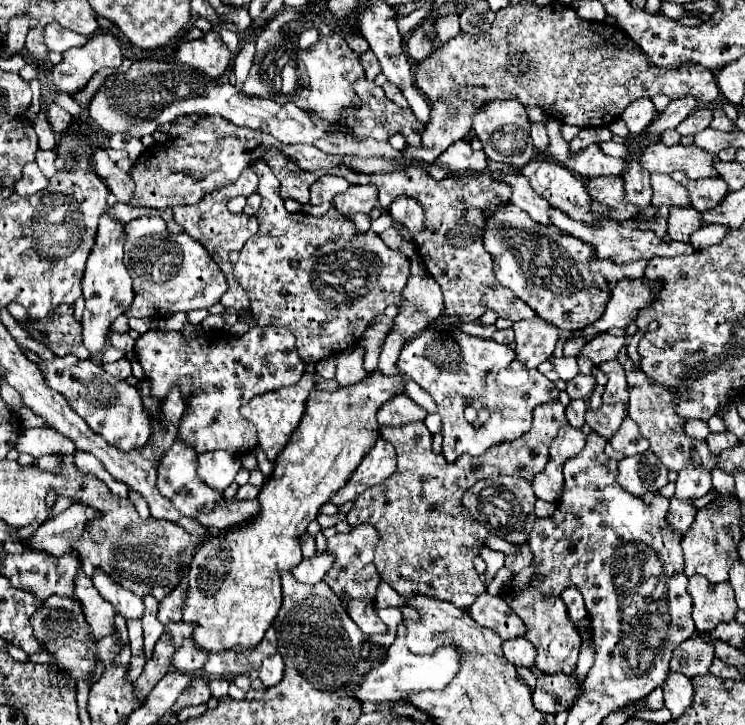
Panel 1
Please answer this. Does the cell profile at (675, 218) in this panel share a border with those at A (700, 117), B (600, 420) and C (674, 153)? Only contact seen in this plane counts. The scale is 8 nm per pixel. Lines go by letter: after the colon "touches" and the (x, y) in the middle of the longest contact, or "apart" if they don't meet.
A: apart
B: apart
C: apart

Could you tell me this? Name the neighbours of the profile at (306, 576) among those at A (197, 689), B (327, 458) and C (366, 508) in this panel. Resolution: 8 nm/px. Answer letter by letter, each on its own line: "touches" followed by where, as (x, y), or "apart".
A: apart
B: touches (296, 565)
C: apart

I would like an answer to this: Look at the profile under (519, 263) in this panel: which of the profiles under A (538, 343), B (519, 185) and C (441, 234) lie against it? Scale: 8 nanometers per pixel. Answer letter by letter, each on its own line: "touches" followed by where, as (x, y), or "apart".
A: touches (550, 322)
B: touches (528, 215)
C: touches (492, 262)

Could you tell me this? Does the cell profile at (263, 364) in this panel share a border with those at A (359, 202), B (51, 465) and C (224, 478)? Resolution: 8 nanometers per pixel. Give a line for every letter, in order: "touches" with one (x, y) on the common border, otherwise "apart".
A: apart
B: apart
C: touches (221, 450)

